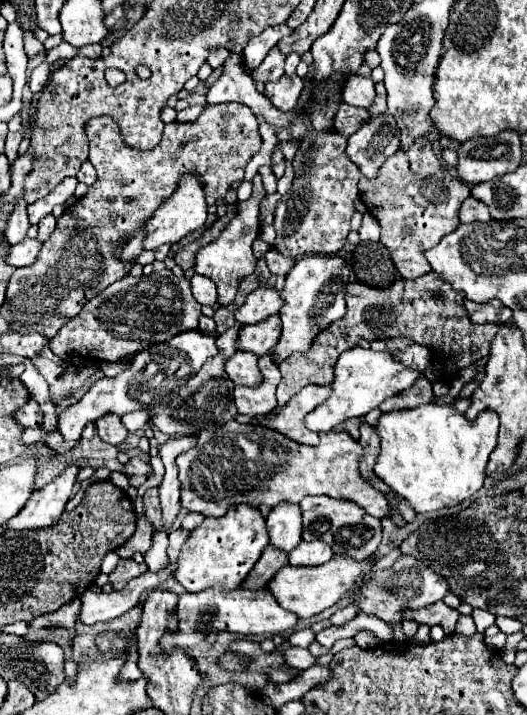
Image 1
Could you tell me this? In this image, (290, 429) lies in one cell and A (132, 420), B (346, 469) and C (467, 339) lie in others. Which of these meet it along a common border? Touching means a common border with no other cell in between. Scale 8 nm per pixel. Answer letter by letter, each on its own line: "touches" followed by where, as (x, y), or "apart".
A: apart
B: touches (288, 437)
C: touches (300, 390)

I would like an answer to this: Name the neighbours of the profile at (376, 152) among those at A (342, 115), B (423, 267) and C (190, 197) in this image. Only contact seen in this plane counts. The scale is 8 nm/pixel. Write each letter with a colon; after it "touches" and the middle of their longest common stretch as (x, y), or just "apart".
A: touches (359, 127)
B: touches (380, 166)
C: apart

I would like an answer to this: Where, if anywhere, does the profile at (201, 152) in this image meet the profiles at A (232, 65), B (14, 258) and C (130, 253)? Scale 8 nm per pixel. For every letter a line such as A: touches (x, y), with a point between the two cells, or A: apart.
A: touches (234, 101)
B: touches (33, 261)
C: touches (122, 246)

